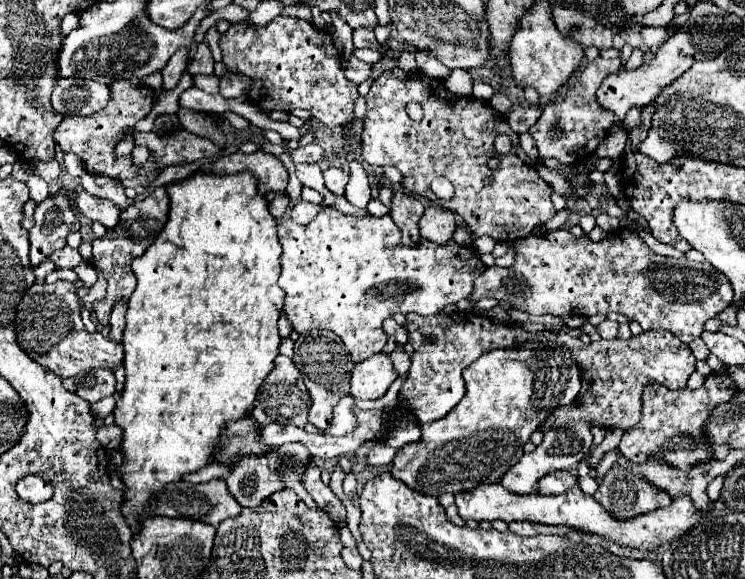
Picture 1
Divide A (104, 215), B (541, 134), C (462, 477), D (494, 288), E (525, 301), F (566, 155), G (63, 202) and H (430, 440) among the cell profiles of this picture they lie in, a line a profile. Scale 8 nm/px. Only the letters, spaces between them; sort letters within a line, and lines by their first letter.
A
B F
C H
D E
G

